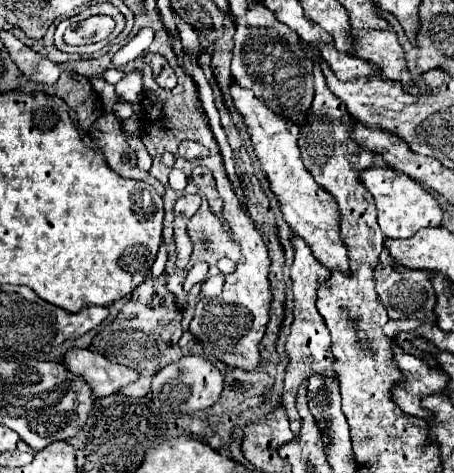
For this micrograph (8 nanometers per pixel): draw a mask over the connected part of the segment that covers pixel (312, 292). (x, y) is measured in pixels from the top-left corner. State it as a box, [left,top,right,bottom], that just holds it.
[282,237,336,429]

